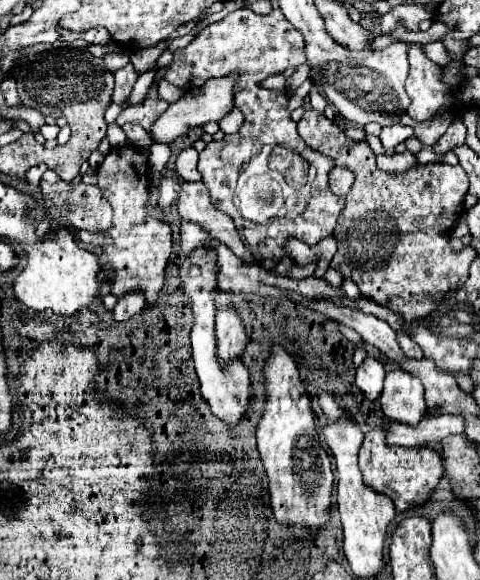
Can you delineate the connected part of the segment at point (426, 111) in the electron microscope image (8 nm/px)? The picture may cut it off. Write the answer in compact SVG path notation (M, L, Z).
M412 44L408 50L410 72L406 78L406 92L412 98L408 116L424 122L438 114L440 106L458 102L456 90L442 82L442 68L426 58L420 44Z

